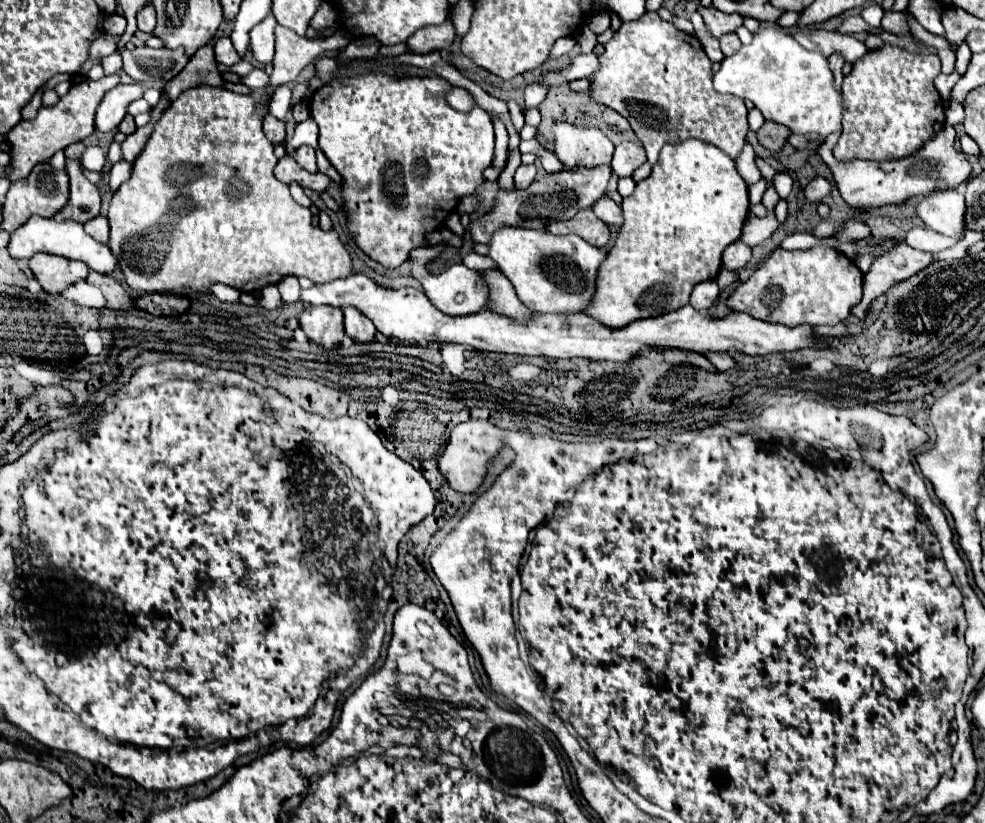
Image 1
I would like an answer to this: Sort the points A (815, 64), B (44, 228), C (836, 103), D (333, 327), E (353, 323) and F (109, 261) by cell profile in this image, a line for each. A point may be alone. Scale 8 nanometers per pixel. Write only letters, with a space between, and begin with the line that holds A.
A C
B F
D
E

